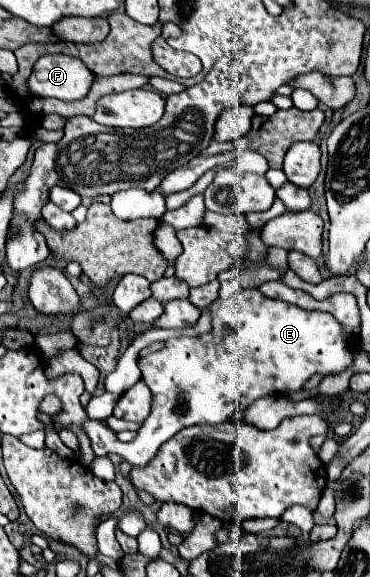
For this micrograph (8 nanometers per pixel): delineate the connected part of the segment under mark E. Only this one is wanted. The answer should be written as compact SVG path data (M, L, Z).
M242 289L232 299L224 301L220 309L214 315L212 331L198 337L178 337L168 339L166 347L162 351L150 353L146 357L138 359L138 367L142 371L142 381L148 385L148 389L154 395L152 413L144 421L142 429L138 431L136 439L130 443L122 443L116 439L116 435L104 427L102 423L90 423L84 421L82 429L84 435L90 437L90 445L96 453L96 457L104 457L110 453L118 453L124 459L128 459L136 467L146 467L150 459L154 459L158 447L172 435L176 435L180 429L198 425L198 423L224 423L236 417L236 411L244 409L248 403L266 397L266 395L284 395L288 391L300 391L302 385L314 375L314 373L342 373L352 365L354 353L346 349L346 339L342 325L330 315L322 311L307 311L288 305L284 301L274 301L264 295L260 295L258 289Z

